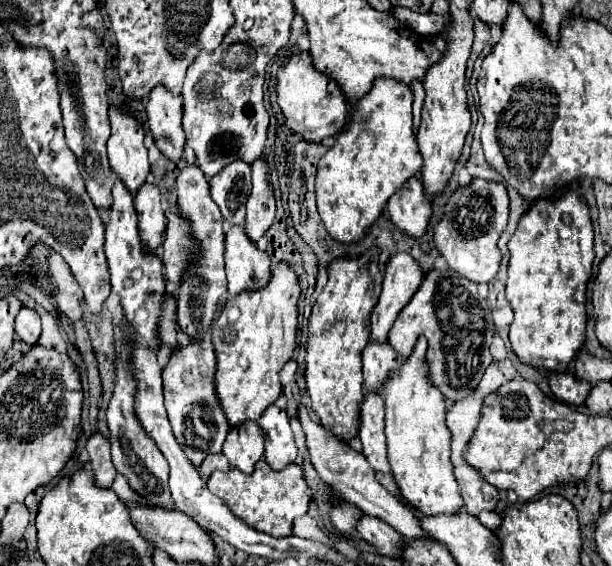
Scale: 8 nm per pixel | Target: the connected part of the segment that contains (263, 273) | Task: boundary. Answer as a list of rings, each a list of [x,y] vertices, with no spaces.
[[[243,225],[229,227],[225,233],[225,265],[231,295],[263,287],[271,273],[269,255],[249,241]]]

